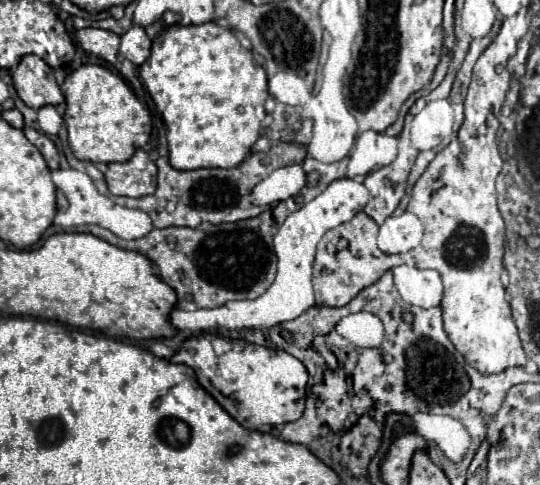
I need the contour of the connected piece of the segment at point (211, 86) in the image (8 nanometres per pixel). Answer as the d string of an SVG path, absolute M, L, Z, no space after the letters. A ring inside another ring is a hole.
M206 22L200 26L170 26L166 28L154 42L152 42L152 54L150 58L139 67L139 77L148 93L152 96L158 112L164 118L166 130L168 130L168 150L170 150L170 164L176 170L196 170L196 168L236 168L246 154L252 150L254 142L260 138L260 130L262 130L262 120L266 116L264 104L268 100L268 76L264 72L262 66L258 66L254 62L254 56L250 50L242 48L238 38L234 36L232 30L218 26L216 22Z

